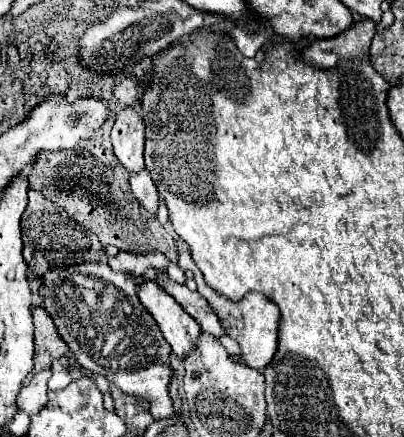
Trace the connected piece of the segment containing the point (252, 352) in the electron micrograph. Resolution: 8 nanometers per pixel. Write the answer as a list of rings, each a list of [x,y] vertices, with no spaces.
[[[178,239],[176,244],[179,251],[178,265],[183,271],[190,270],[193,272],[193,279],[197,283],[197,291],[213,305],[213,309],[219,315],[219,319],[221,319],[223,327],[227,329],[229,337],[233,337],[239,343],[241,353],[243,353],[243,363],[247,363],[249,367],[253,367],[257,371],[265,369],[271,363],[273,355],[277,353],[277,333],[279,333],[277,329],[279,329],[279,321],[281,321],[281,313],[279,313],[277,305],[271,299],[267,299],[265,295],[261,295],[261,293],[247,293],[243,297],[243,301],[239,301],[239,303],[233,303],[233,301],[225,299],[225,297],[217,295],[203,281],[203,275],[188,252],[186,244],[181,239]]]

